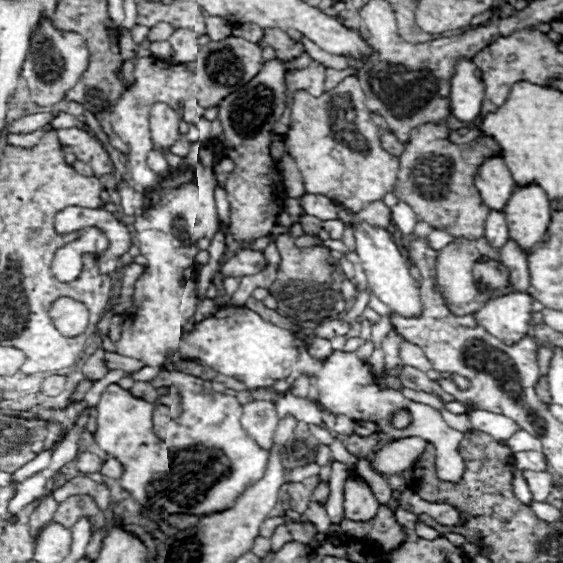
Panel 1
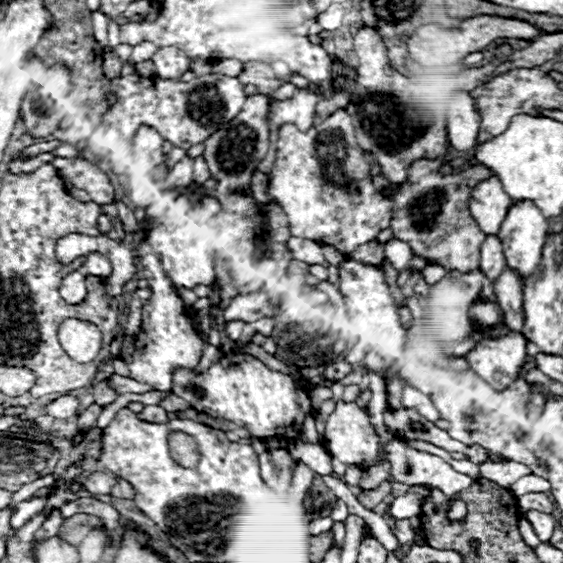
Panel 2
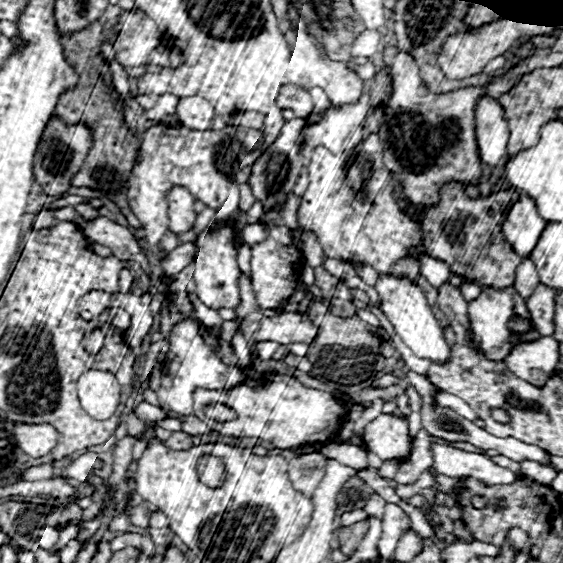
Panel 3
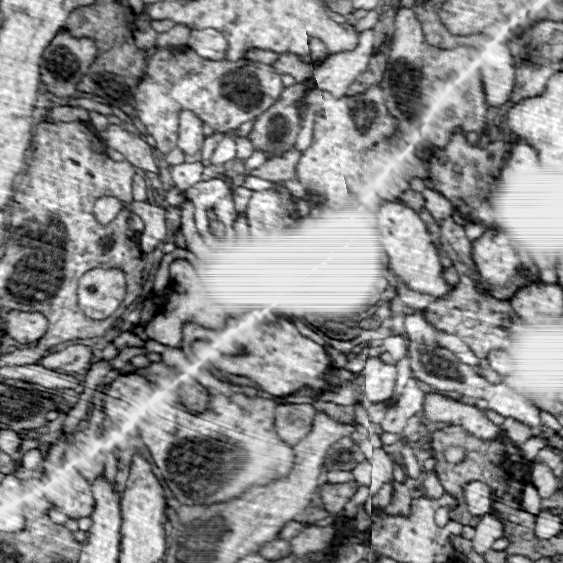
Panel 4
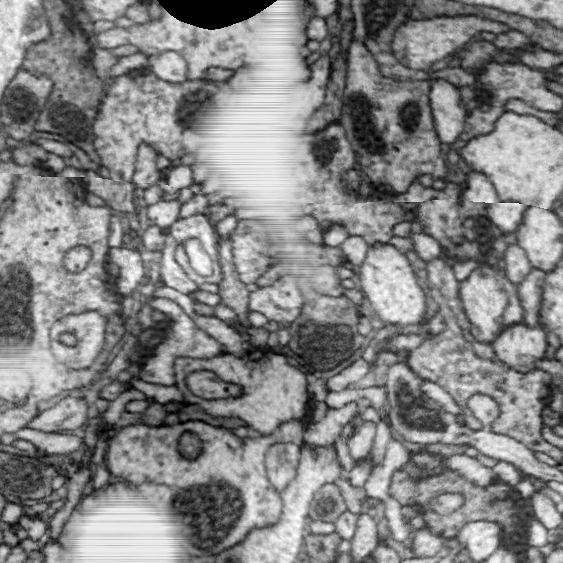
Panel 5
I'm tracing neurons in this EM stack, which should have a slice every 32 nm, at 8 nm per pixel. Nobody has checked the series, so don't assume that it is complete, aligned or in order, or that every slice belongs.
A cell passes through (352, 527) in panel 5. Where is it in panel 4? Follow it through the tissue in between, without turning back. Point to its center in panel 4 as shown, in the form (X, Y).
(365, 473)

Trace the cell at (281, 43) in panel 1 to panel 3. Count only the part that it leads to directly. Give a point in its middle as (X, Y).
(298, 99)

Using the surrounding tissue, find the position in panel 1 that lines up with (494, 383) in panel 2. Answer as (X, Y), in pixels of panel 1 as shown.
(501, 336)

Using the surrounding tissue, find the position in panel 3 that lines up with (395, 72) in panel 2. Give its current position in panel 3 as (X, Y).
(426, 91)

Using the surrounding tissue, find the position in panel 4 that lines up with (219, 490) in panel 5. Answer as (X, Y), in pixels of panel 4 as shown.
(219, 443)

